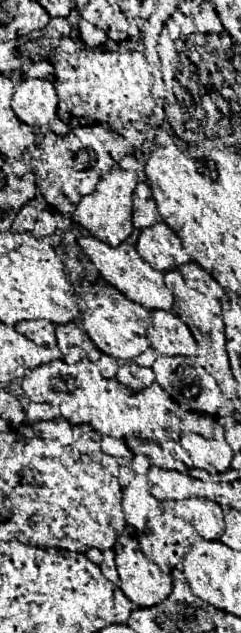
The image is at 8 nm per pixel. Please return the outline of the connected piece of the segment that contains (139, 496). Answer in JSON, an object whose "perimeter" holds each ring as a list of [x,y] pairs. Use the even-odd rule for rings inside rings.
{"perimeter":[[[140,479],[132,481],[132,485],[124,491],[122,507],[124,507],[128,527],[132,527],[136,531],[142,531],[146,527],[148,519],[154,519],[156,515],[162,513],[160,503],[148,493],[146,485]]]}

